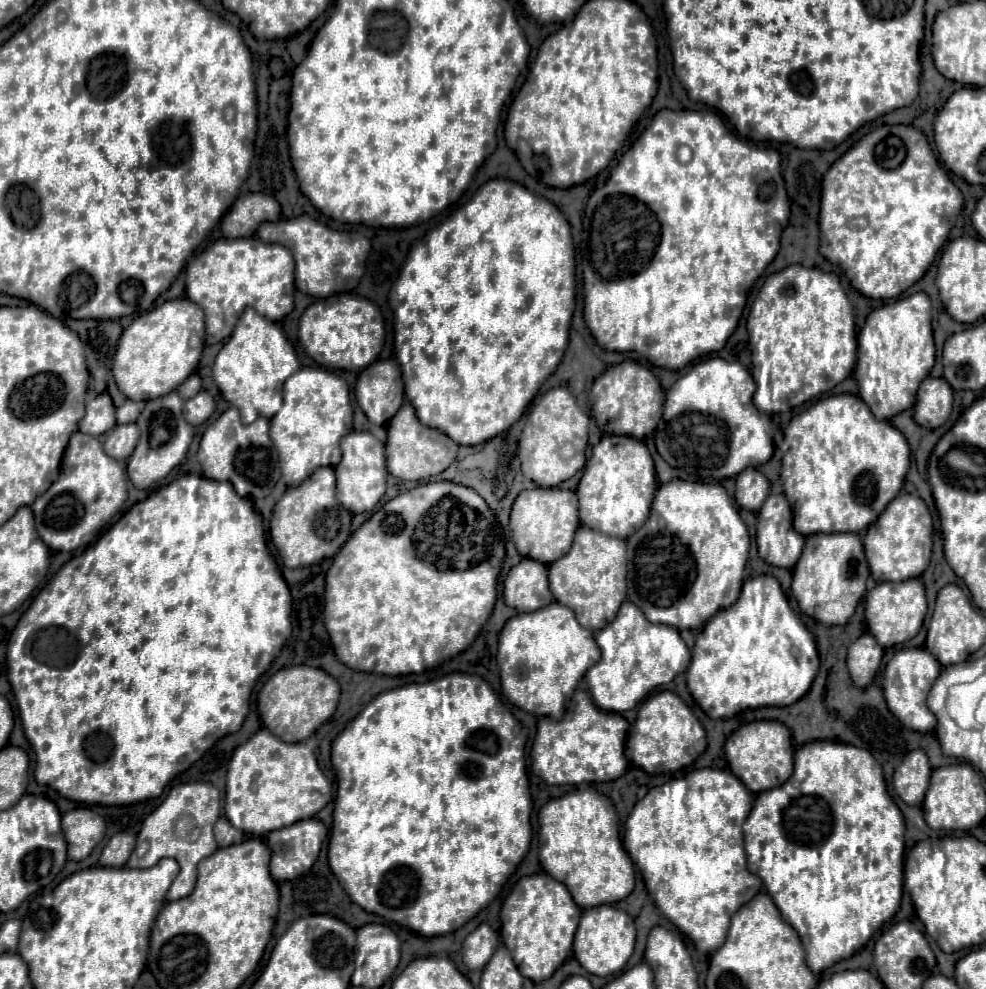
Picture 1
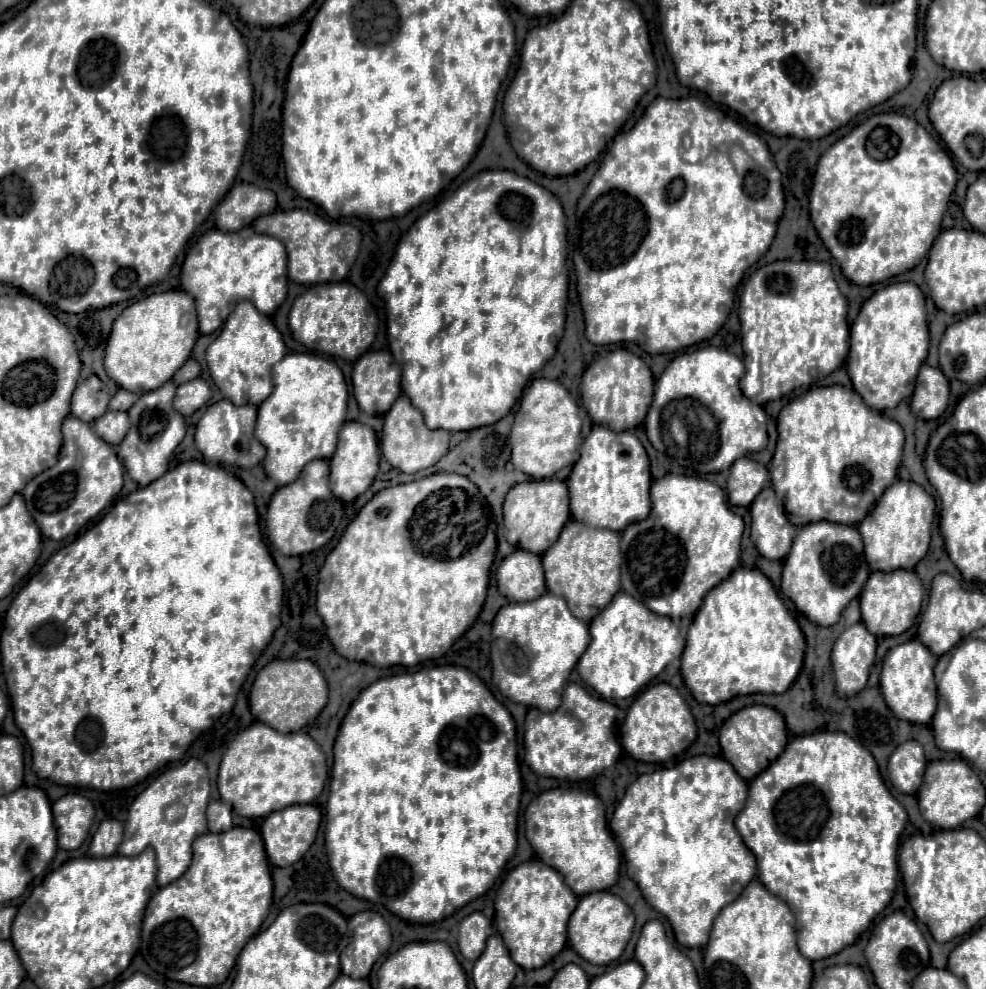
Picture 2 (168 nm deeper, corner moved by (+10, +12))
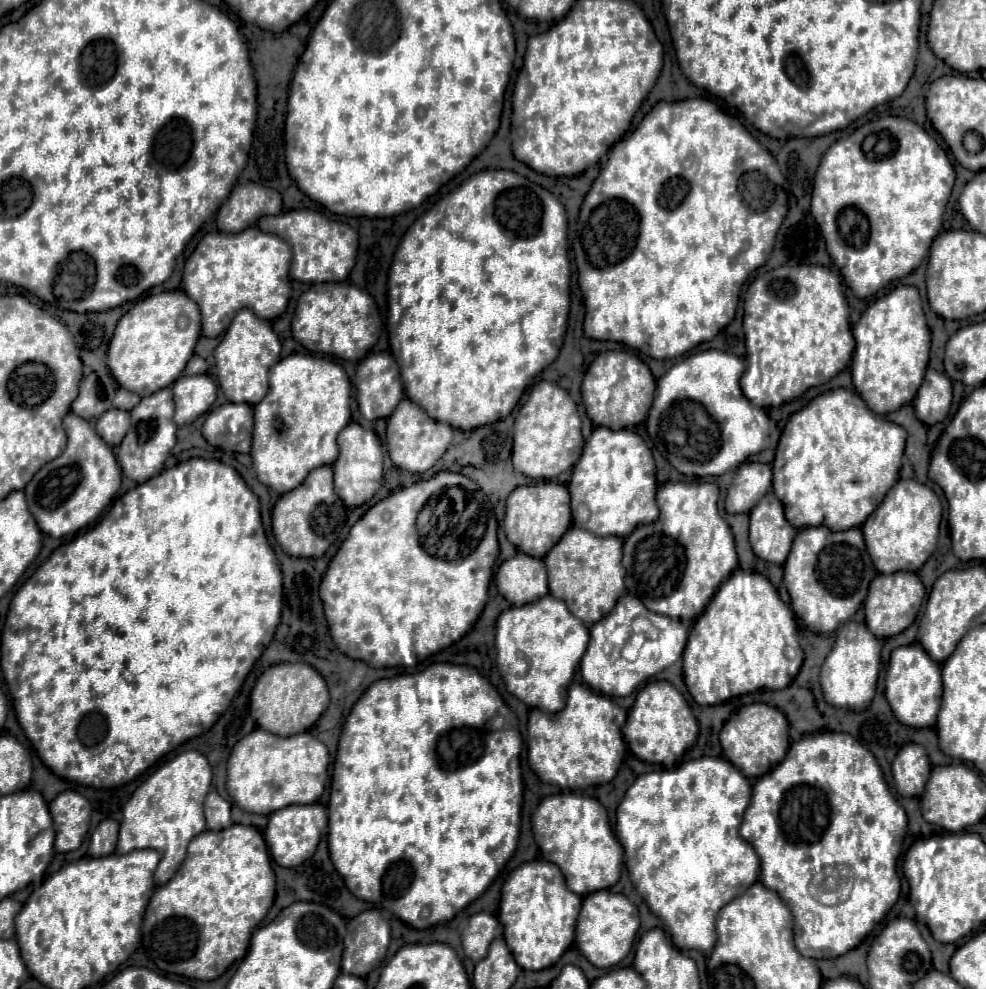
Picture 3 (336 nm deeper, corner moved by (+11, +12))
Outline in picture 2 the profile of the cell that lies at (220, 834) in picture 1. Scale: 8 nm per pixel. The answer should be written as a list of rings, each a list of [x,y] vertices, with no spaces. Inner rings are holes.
[[[213,800],[209,802],[207,806],[207,822],[209,822],[209,832],[225,832],[225,830],[231,830],[233,828],[233,822],[231,822],[231,806],[229,804],[223,804],[221,800]]]

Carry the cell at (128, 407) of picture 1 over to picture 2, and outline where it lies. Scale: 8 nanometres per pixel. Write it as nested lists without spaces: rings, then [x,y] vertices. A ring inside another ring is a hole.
[[[119,388],[117,394],[115,394],[115,396],[111,398],[111,402],[109,402],[109,410],[129,410],[131,404],[135,404],[137,398],[139,398],[137,394]]]

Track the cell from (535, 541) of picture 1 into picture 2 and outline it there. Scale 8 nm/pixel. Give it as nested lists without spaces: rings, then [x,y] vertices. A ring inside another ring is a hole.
[[[561,480],[521,482],[507,492],[503,516],[505,516],[505,536],[515,548],[523,548],[533,554],[543,554],[559,538],[561,528],[571,518],[567,484]]]

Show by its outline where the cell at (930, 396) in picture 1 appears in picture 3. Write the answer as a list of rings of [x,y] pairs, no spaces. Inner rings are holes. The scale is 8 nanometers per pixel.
[[[928,368],[924,374],[924,382],[922,382],[922,386],[914,398],[916,416],[926,426],[932,426],[936,422],[942,422],[948,416],[950,404],[952,404],[952,382],[950,382],[950,378],[942,372]]]

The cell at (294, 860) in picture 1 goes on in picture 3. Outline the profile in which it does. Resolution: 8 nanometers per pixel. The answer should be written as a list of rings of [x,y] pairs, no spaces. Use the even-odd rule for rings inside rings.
[[[306,804],[306,806],[286,806],[282,810],[276,810],[266,826],[264,840],[270,850],[272,860],[278,866],[290,868],[302,864],[306,858],[310,858],[316,852],[316,846],[320,842],[322,830],[326,828],[326,808],[322,804]]]

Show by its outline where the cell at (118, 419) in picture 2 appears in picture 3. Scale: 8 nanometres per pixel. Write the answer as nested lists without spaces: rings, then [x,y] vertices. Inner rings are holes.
[[[110,408],[108,412],[104,412],[98,422],[96,422],[96,432],[102,436],[102,440],[106,440],[106,444],[116,446],[122,442],[122,438],[126,436],[130,428],[130,414],[122,412],[118,408]]]

